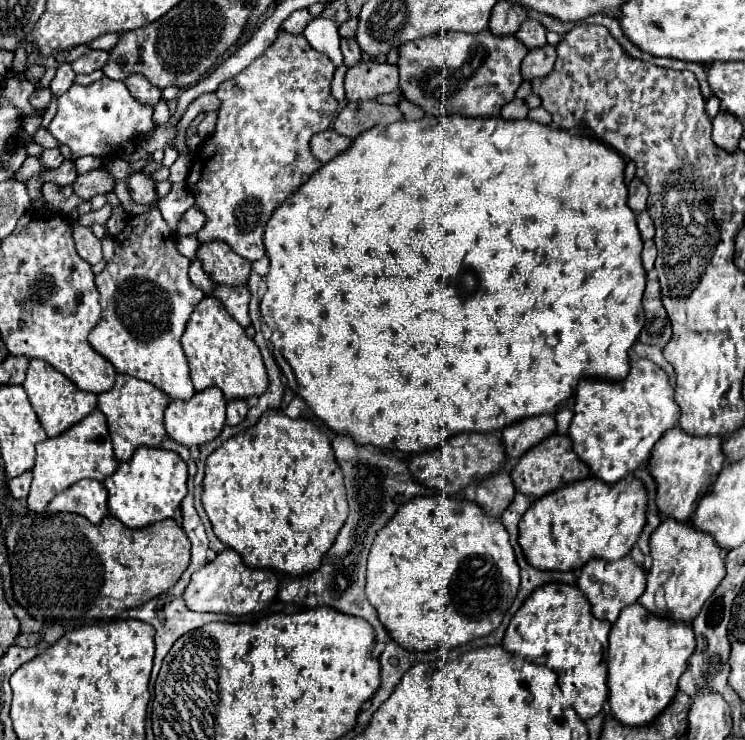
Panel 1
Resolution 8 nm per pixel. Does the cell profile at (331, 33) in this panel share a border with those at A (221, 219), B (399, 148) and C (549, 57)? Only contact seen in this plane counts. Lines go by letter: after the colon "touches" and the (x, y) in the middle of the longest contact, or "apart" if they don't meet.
A: touches (319, 51)
B: apart
C: apart

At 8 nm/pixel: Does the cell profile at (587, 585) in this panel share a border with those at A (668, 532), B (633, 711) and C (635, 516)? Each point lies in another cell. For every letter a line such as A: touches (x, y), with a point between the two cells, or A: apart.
A: touches (644, 588)
B: touches (622, 610)
C: touches (601, 558)

